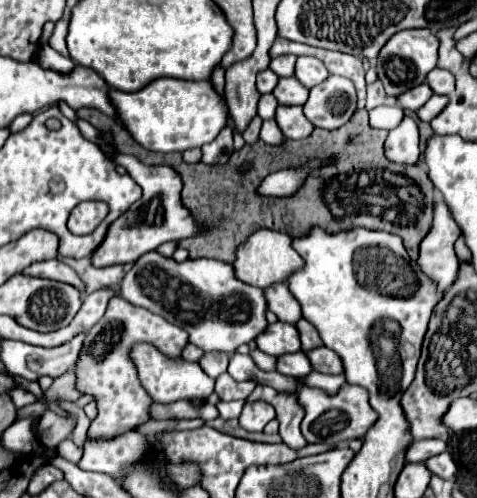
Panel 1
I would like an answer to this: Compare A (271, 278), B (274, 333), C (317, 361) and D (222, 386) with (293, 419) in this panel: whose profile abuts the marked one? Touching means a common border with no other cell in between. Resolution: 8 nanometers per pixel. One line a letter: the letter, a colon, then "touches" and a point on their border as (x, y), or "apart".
A: apart
B: apart
C: apart
D: touches (251, 391)

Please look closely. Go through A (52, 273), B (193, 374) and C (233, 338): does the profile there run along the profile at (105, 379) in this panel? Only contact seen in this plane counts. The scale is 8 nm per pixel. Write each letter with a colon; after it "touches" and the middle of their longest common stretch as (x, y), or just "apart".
A: apart
B: touches (137, 367)
C: touches (156, 314)

